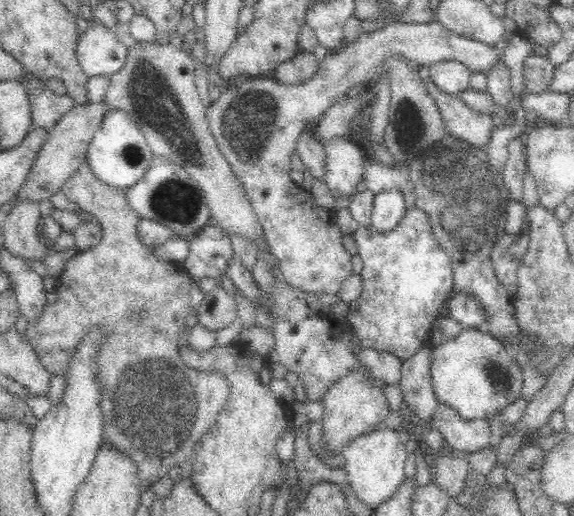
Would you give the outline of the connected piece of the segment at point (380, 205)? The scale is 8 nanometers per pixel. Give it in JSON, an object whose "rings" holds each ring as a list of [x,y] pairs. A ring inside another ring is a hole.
{"rings":[[[389,189],[375,194],[371,215],[372,229],[388,233],[398,226],[408,209],[404,194],[398,189]]]}

